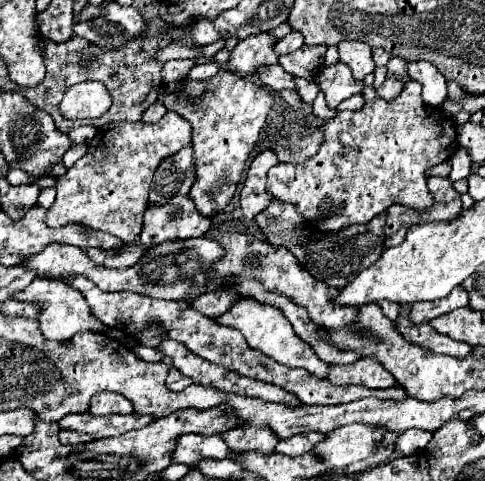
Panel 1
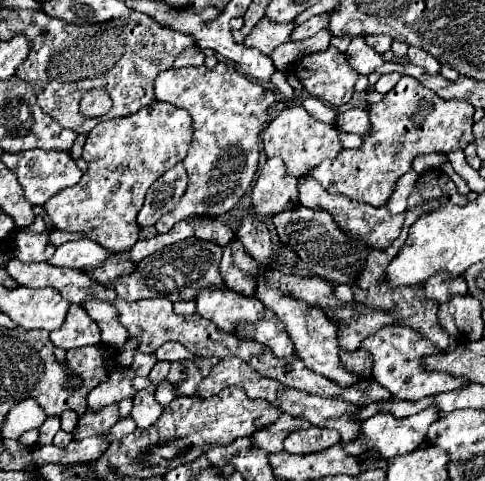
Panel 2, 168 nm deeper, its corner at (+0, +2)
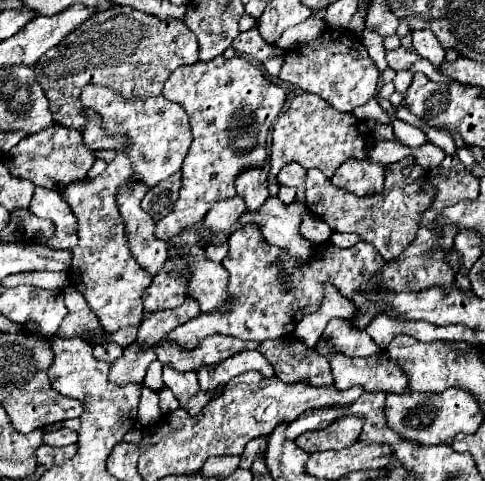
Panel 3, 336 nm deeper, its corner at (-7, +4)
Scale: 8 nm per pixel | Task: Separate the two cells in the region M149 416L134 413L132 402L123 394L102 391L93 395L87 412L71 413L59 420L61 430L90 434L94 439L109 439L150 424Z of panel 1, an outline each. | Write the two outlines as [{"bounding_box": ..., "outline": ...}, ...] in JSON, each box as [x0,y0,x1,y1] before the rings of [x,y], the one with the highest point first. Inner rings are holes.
[{"bounding_box":[88,391,134,416],"outline":[[[102,391],[91,397],[88,412],[91,416],[129,415],[134,413],[134,409],[132,402],[125,398],[123,394]]]},{"bounding_box":[59,412,150,439],"outline":[[[89,412],[71,413],[59,420],[61,430],[75,430],[90,434],[94,439],[109,439],[122,436],[125,432],[138,430],[150,424],[149,416],[110,414],[108,416],[91,416]]]}]

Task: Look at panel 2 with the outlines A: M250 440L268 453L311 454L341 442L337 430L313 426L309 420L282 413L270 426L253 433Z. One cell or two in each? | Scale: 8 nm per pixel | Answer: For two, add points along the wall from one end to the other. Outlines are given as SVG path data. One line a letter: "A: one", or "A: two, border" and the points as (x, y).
A: two, border (312, 425), (295, 429), (283, 441), (284, 450)

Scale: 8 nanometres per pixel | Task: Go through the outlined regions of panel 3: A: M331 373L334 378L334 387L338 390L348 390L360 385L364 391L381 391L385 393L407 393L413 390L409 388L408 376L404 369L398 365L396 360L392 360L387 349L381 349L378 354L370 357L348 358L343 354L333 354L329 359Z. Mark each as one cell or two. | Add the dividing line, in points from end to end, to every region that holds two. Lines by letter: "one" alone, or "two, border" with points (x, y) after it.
A: one

